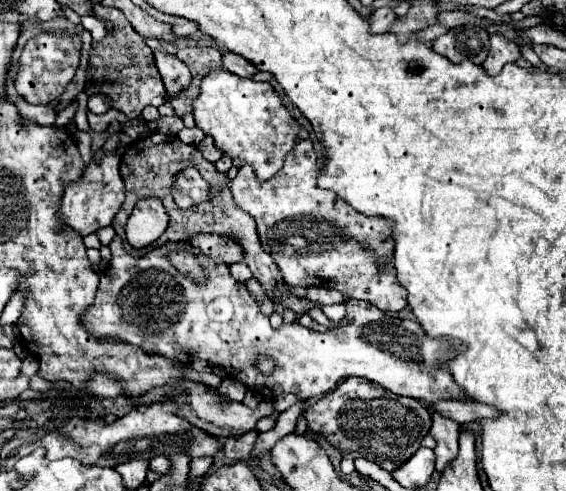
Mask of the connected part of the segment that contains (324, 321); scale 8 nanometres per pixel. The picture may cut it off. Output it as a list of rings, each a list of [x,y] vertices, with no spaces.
[[[313,308],[311,311],[309,311],[310,317],[316,321],[317,323],[326,326],[328,329],[333,329],[335,327],[341,326],[346,324],[346,320],[343,319],[339,323],[333,323],[331,322],[326,315],[323,313],[323,311],[320,308]]]

